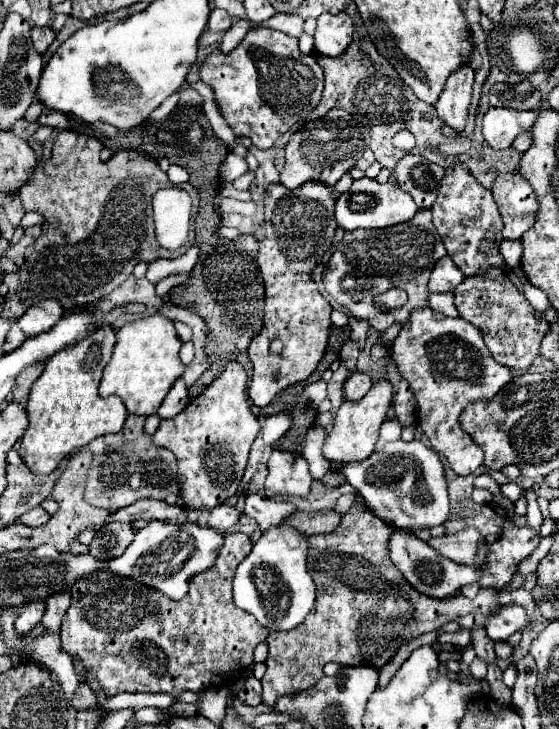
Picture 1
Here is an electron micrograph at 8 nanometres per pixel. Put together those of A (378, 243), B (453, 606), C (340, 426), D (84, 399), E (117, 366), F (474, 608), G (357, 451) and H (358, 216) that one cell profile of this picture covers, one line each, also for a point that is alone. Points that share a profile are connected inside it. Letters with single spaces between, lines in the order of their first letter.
A
B F
C G
D
E
H

